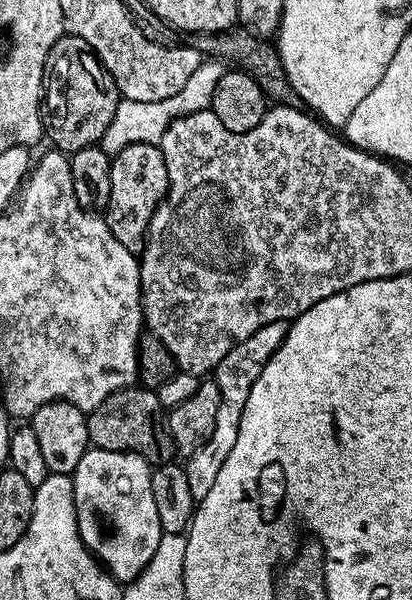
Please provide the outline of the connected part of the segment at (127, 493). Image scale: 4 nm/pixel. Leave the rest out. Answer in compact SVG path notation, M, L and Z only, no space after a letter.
M91 447L80 459L80 463L76 463L72 474L76 523L80 531L80 539L86 548L102 562L106 572L119 583L129 583L137 579L140 571L148 567L148 559L152 559L162 538L160 514L156 512L156 503L152 500L151 472L150 462L145 461L140 455Z

